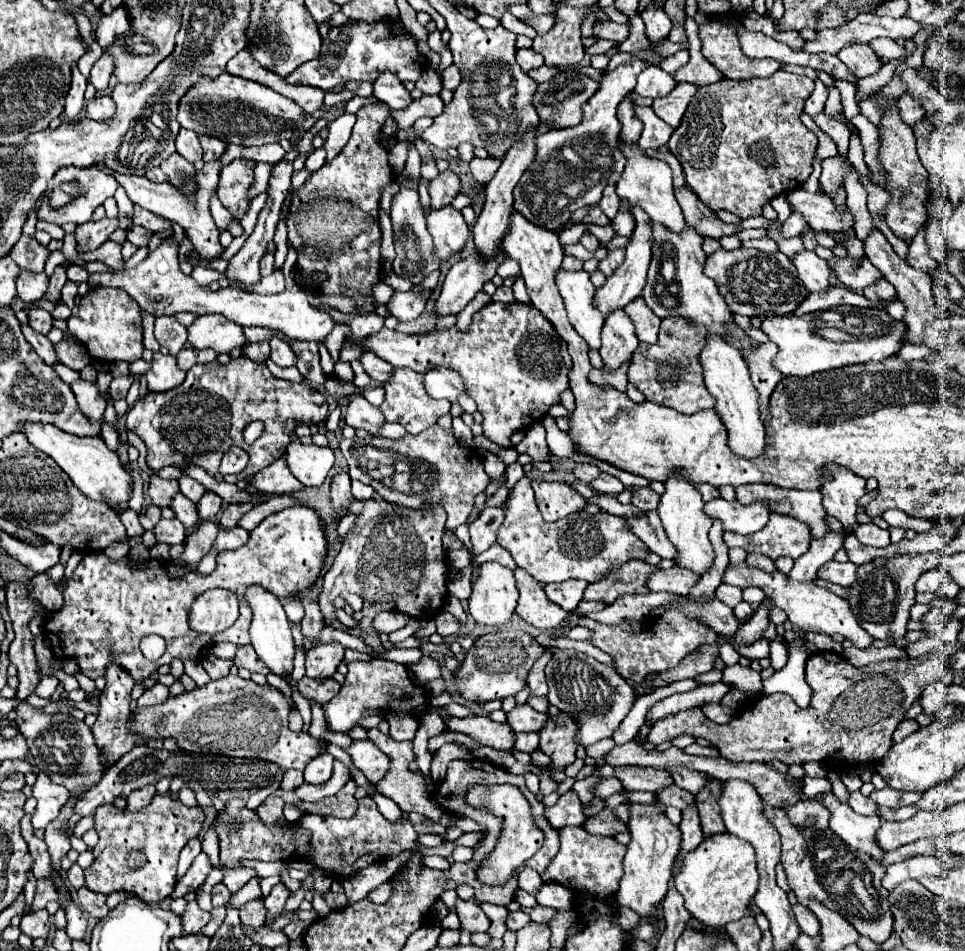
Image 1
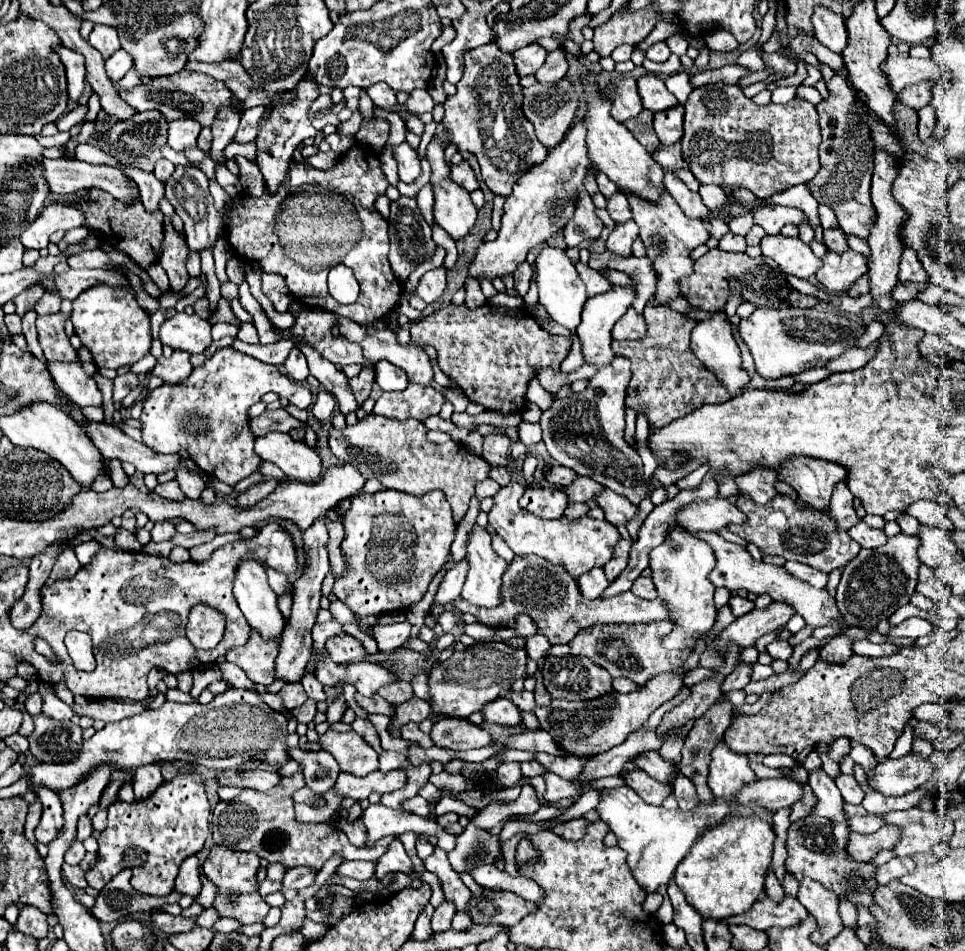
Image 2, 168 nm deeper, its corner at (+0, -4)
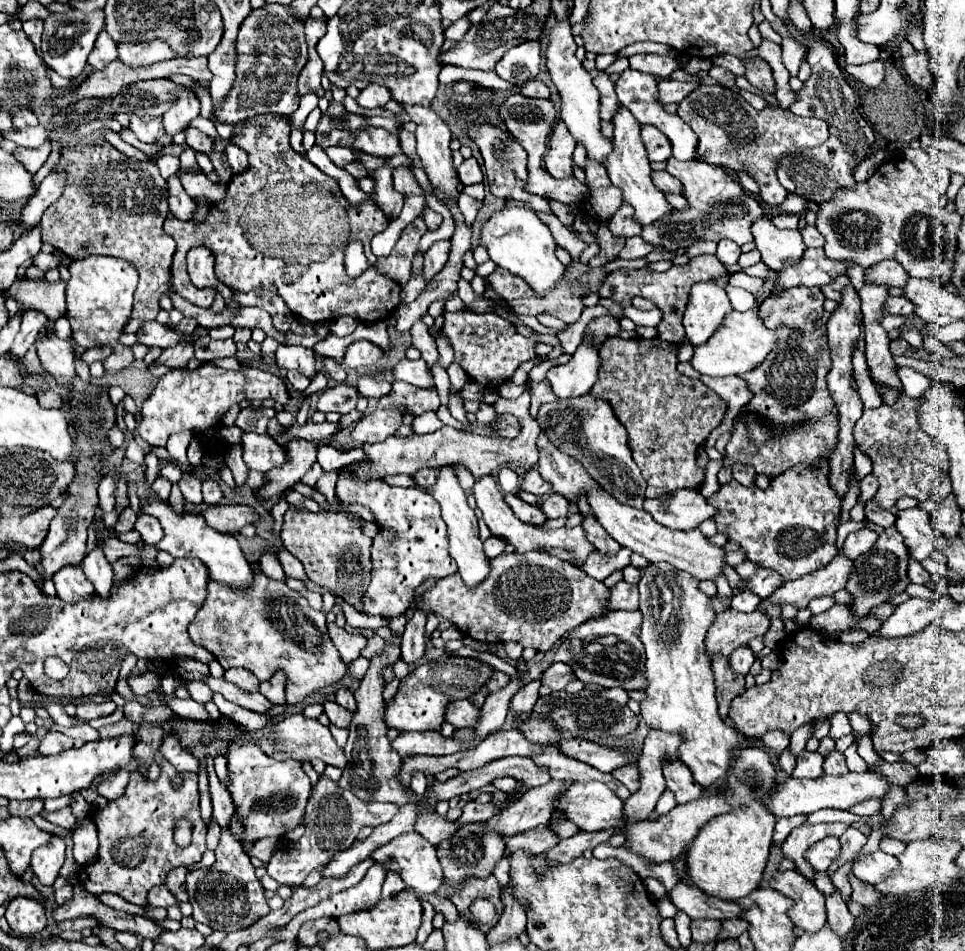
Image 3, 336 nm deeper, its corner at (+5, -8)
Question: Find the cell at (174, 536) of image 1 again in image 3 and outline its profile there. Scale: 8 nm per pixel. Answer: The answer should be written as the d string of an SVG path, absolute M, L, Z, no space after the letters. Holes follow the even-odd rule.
M140 513L134 529L140 533L140 537L146 545L154 545L160 541L160 523L156 521L156 517L148 517L148 515Z

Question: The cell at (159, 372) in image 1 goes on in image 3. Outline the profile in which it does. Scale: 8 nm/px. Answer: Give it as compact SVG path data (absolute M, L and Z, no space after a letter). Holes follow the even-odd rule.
M180 341L178 345L164 349L156 363L162 363L162 365L168 365L168 367L182 369L182 367L188 363L190 357L194 357L194 347L192 347L192 343Z

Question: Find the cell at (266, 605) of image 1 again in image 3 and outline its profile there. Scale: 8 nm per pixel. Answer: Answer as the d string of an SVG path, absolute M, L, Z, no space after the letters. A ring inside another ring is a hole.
M142 497L140 499L140 513L152 515L160 521L162 531L164 531L162 541L158 541L160 551L170 553L172 557L200 559L204 563L204 567L208 569L210 579L218 579L220 583L234 585L234 589L238 589L238 591L244 591L252 583L250 563L244 559L244 553L242 553L238 541L228 533L220 533L220 531L208 527L208 523L204 521L204 517L198 511L182 509L178 513L172 509L172 505L168 501L162 501L158 497Z

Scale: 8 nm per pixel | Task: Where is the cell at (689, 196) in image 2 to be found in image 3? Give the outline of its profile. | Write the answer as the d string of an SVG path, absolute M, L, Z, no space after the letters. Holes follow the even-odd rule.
M652 171L652 183L662 193L680 193L680 181L672 177L668 171Z

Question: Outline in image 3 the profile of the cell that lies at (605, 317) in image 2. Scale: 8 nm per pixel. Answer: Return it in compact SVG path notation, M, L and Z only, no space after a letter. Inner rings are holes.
M588 339L578 347L578 351L572 355L570 363L566 363L562 367L552 367L548 371L548 381L550 381L552 393L560 399L586 395L592 389L592 385L596 383L598 365L600 365L600 355Z

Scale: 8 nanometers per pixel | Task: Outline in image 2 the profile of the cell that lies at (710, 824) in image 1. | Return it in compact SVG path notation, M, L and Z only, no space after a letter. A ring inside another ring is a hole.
M715 701L711 705L711 709L695 721L693 729L689 731L687 739L685 739L685 745L683 745L683 751L681 751L681 761L679 761L679 771L685 775L685 777L691 777L691 781L695 783L697 787L697 795L699 795L699 801L709 805L713 801L713 795L711 795L711 789L707 785L707 775L709 775L709 763L711 763L711 749L713 745L717 745L721 739L723 739L723 733L725 729L731 725L731 719L733 719L733 707L727 703L727 701Z

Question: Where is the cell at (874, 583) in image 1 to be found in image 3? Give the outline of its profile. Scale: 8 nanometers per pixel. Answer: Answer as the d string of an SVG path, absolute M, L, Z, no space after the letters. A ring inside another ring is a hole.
M888 527L878 535L876 545L870 549L870 553L866 553L864 557L858 557L854 561L854 569L852 569L852 577L846 585L846 589L856 597L852 607L854 607L854 617L864 617L870 613L870 607L886 603L890 599L890 595L902 593L906 589L908 575L906 575L906 561L908 561L908 553L906 553L906 545L900 537L900 533L896 531L896 527Z

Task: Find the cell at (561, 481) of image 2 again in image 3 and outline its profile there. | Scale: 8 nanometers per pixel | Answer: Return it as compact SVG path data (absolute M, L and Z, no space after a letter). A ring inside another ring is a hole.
M530 469L524 473L522 477L522 483L520 483L520 491L528 491L528 493L534 493L534 495L546 495L550 493L550 485L540 477L538 469Z

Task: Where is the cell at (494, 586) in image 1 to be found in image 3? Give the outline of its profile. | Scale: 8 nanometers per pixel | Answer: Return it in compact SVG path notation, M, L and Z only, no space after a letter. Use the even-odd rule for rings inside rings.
M442 467L436 475L436 483L434 487L428 489L428 493L440 503L440 513L442 513L442 519L444 523L448 525L448 541L450 541L450 555L452 559L458 563L458 571L464 579L466 585L474 587L478 585L480 581L484 581L484 577L488 575L488 557L484 555L484 549L482 549L482 541L478 539L478 519L474 515L474 509L468 505L466 501L466 495L458 483L458 477L456 473L450 469L450 467Z

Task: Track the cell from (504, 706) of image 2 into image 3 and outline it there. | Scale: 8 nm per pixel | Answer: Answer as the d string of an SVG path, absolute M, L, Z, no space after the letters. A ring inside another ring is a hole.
M460 699L460 701L452 701L448 707L446 707L446 715L444 719L448 723L452 723L454 727L472 727L476 725L476 715L480 711L472 705L472 701L468 699Z

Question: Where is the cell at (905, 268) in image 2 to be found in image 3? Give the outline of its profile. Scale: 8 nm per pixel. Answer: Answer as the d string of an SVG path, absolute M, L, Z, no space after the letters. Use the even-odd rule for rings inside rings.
M880 261L880 265L874 265L866 271L864 283L874 283L874 285L888 285L888 287L902 287L908 275L896 261Z

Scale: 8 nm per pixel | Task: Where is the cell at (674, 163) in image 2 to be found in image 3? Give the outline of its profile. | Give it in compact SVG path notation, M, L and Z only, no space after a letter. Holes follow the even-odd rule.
M674 157L668 159L666 171L680 179L682 183L682 197L688 201L688 209L678 209L676 213L670 211L660 223L652 223L642 229L640 237L650 243L652 247L662 247L666 251L676 251L682 247L690 247L696 241L720 241L730 239L738 245L752 241L752 221L756 217L764 217L760 203L748 195L738 181L734 181L726 169L718 165L710 165L706 161L676 161Z

